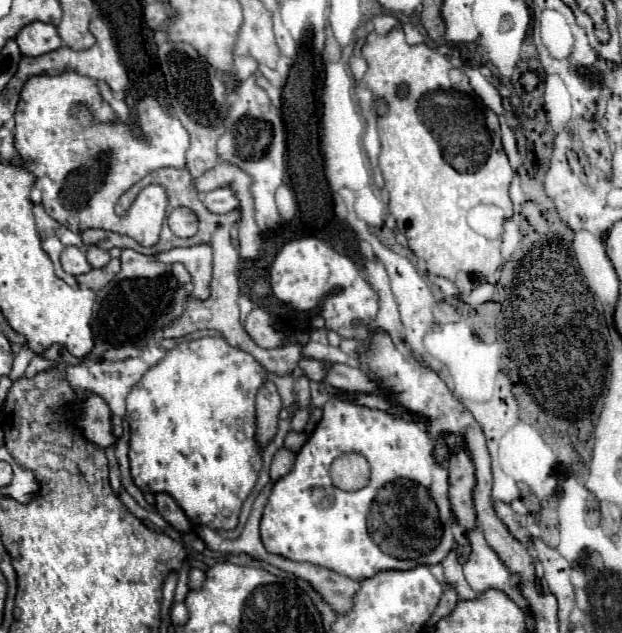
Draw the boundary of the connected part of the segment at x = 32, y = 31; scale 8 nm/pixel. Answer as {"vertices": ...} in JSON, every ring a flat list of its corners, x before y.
{"vertices":[[40,21,26,25,16,35,16,43,18,43,22,55,26,55,26,57,40,57,44,53,50,53,50,51,56,51,58,47,62,47,62,39,60,39,56,27,50,23,40,23]]}

